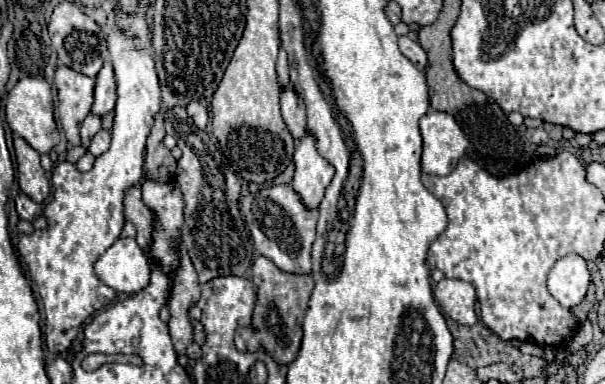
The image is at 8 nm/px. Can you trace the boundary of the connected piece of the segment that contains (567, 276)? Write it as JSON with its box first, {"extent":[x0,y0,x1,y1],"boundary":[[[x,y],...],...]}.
{"extent":[547,255,589,309],"boundary":[[[567,255],[549,271],[547,289],[563,307],[573,309],[585,301],[589,279],[587,261],[579,255]]]}

